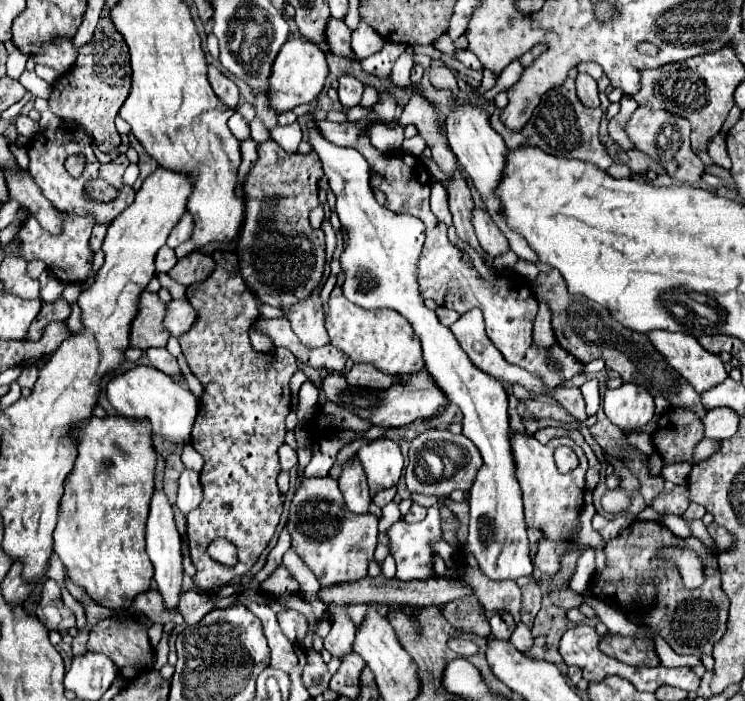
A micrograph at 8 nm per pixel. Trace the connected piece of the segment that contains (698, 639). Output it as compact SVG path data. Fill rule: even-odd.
M635 521L627 529L623 529L619 537L607 541L605 553L607 553L607 569L597 573L597 577L591 583L591 591L597 599L603 599L605 603L611 603L617 607L621 605L623 609L629 609L629 607L633 607L633 603L637 599L635 597L637 587L641 583L655 583L657 601L655 601L655 605L649 605L647 609L643 609L645 625L649 627L649 631L661 633L661 637L679 655L695 655L695 657L701 657L701 653L711 655L713 645L725 633L729 601L725 599L725 593L721 589L721 575L717 569L717 559L707 553L705 545L701 545L699 539L673 537L673 533L669 533L669 529L665 529L663 523ZM663 547L681 547L681 549L695 551L703 563L705 583L697 589L687 589L683 585L677 565L671 561L663 561L659 557L659 551ZM641 577L651 577L651 579L641 581Z

